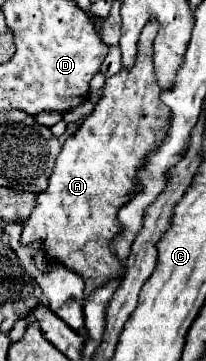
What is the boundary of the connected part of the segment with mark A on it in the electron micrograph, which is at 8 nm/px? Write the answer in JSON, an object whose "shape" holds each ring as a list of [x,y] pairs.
{"shape":[[[151,18],[137,42],[137,60],[131,68],[121,68],[105,80],[103,94],[95,110],[81,122],[77,132],[65,140],[61,154],[49,176],[47,190],[39,192],[31,218],[23,222],[21,242],[43,240],[45,252],[77,272],[85,282],[85,294],[115,278],[119,262],[109,248],[111,238],[119,232],[117,210],[129,202],[137,190],[137,170],[147,150],[159,146],[165,134],[167,106],[159,100],[151,54],[157,36],[157,20]]]}

